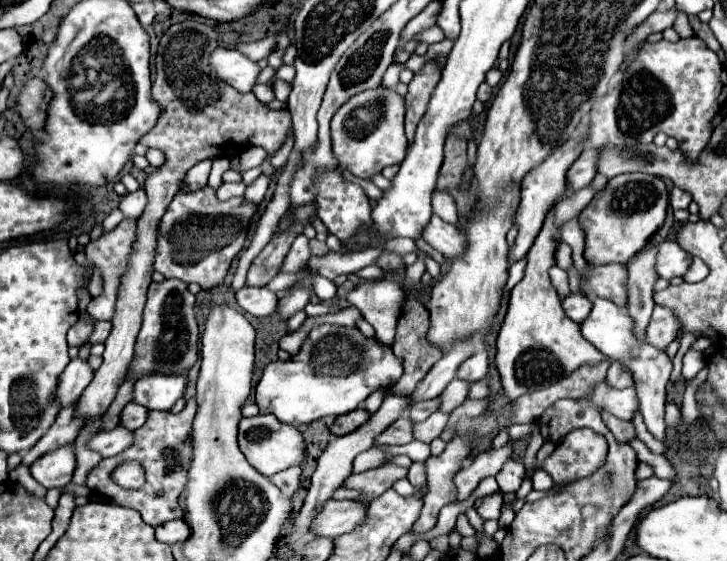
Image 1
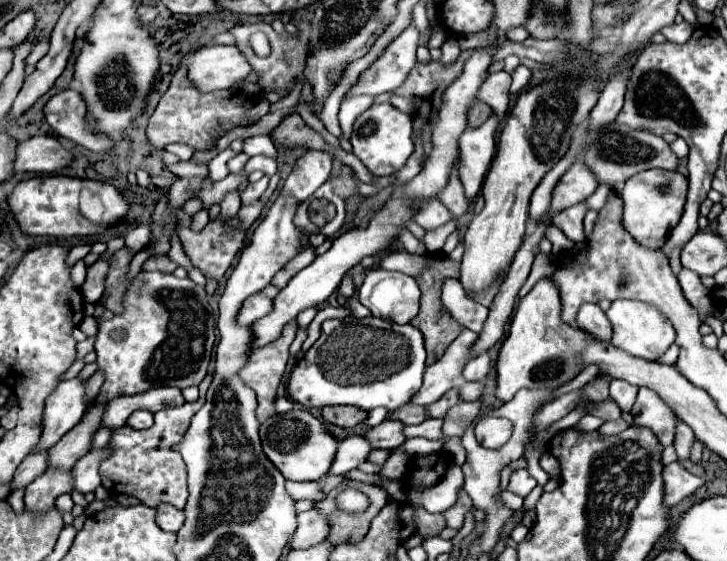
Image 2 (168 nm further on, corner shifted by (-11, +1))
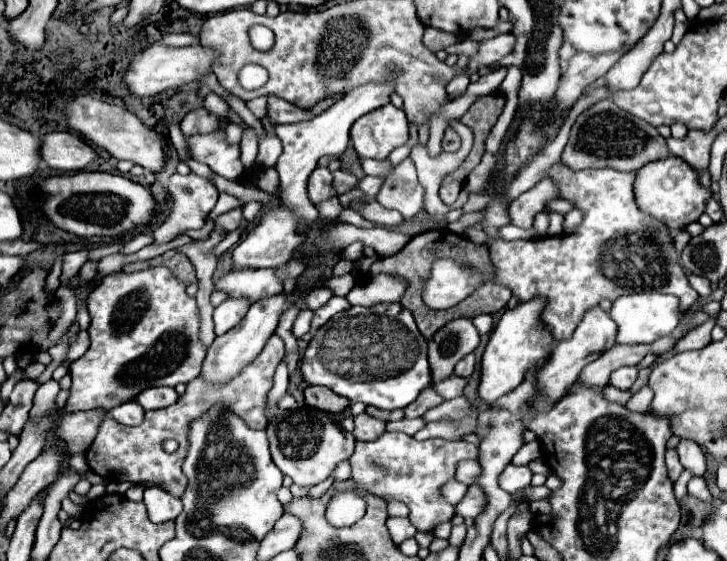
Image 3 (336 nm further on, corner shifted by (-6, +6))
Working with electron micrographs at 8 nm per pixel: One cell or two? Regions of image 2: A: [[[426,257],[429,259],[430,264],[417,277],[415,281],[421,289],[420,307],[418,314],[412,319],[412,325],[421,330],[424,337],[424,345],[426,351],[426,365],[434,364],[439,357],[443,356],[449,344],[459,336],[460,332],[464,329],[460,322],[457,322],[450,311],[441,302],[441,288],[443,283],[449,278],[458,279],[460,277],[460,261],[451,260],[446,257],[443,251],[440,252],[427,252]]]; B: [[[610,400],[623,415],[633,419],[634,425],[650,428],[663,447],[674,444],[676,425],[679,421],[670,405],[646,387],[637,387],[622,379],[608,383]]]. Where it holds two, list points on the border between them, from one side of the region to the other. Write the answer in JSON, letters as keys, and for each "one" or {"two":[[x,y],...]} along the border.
{"A":"one","B":{"two":[[639,387],[634,401],[628,414]]}}

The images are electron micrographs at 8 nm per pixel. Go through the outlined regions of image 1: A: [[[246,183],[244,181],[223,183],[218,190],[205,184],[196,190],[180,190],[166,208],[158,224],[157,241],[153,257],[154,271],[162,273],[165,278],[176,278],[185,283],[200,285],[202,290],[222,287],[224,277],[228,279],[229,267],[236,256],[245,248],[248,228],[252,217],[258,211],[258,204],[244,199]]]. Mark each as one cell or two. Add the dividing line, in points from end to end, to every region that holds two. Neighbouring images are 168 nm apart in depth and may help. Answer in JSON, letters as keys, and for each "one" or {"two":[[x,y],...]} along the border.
{"A":{"two":[[216,190],[215,194],[221,200],[235,195],[242,196]]}}

